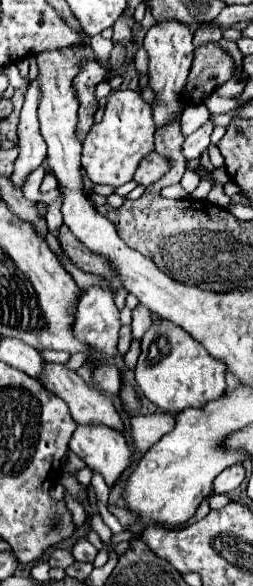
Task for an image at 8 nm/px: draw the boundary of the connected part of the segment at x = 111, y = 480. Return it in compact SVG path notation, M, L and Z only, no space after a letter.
M79 426L75 428L69 450L75 452L91 470L103 474L107 486L113 486L121 472L129 466L133 450L123 434L109 426Z

